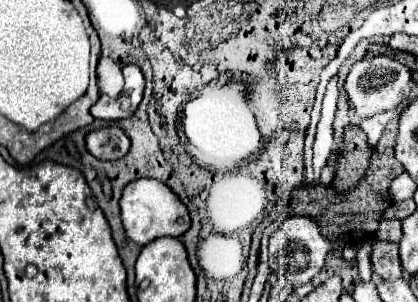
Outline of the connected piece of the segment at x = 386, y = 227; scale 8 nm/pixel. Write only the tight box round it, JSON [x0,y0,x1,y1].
[374,221,402,243]

